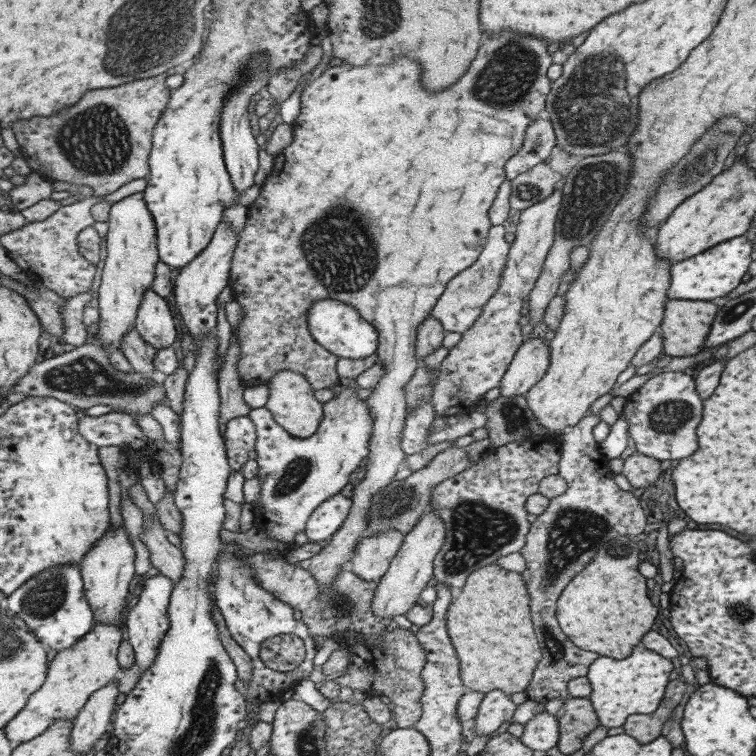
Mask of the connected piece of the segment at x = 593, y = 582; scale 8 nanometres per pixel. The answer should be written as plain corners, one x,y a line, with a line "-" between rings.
631,543
625,547
617,548
611,546
614,552
608,554
608,550
600,550
596,554
596,558
580,572
576,574
576,578
572,578
572,582
564,588
560,600
558,600
558,622
562,632
584,651
589,651
600,655
600,657
610,657
616,659
626,658
632,654
634,646
639,646
638,642
642,642
642,637
646,632
650,632
650,626
656,621
659,610
650,602
648,594
646,594
646,578
638,572
638,564
644,562
644,558
640,558
640,546

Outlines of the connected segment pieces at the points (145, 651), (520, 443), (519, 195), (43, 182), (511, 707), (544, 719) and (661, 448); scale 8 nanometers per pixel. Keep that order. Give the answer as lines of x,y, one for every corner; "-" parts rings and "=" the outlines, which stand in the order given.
162,573
150,576
146,582
142,584
142,592
137,597
138,603
128,612
126,616
126,630
128,630
128,640
132,645
136,663
130,668
122,671
118,676
119,693
128,694
135,688
135,684
139,681
140,675
148,668
154,666
158,650
163,636
167,634
170,628
170,617
168,617
168,605
170,605
170,596
173,592
172,579
164,576
=
517,437
497,449
490,449
463,474
435,485
430,506
442,517
446,538
433,562
434,583
450,587
457,595
468,575
501,556
518,552
525,545
532,524
528,521
525,502
539,492
542,478
559,474
561,451
561,443
555,438
=
538,164
512,180
509,205
523,211
549,197
561,180
562,176
554,172
549,164
=
30,174
23,178
18,184
9,190
12,200
9,210
21,211
30,208
39,200
50,199
54,192
53,180
38,176
38,174
=
492,690
485,694
474,718
474,731
489,735
508,722
516,710
516,704
510,695
501,690
=
543,711
524,725
524,734
520,740
534,752
544,754
549,748
557,746
559,735
557,719
547,711
=
666,372
660,373
648,379
640,388
632,393
620,413
622,421
627,423
627,433
629,438
634,440
637,452
651,456
656,460
682,460
684,456
688,458
698,450
698,438
696,438
696,428
702,418
702,399
696,392
695,378
686,372

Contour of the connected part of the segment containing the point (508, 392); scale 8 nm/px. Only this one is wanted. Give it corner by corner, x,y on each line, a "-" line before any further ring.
544,338
522,343
499,384
499,396
526,395
544,377
549,364
549,344

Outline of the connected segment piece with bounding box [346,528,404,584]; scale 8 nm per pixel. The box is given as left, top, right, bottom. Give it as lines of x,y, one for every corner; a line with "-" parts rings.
395,528
362,538
346,567
364,581
378,584
393,556
400,550
403,540
404,534

